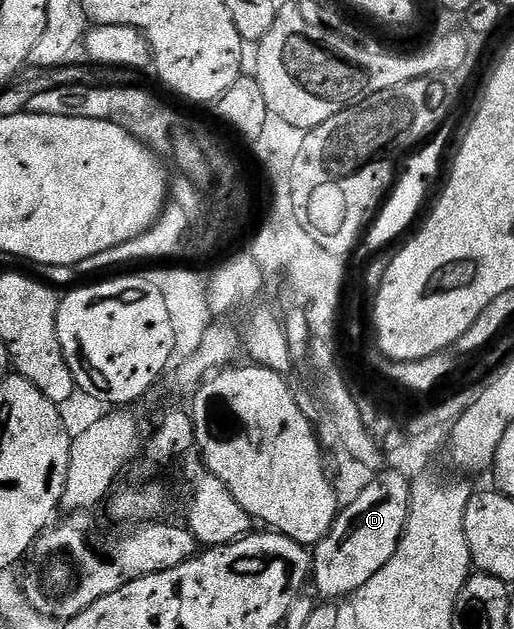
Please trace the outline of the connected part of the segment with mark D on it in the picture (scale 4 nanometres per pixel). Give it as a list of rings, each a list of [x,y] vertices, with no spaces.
[[[378,472],[359,497],[338,512],[329,534],[311,553],[311,585],[317,588],[321,599],[333,603],[338,600],[336,597],[348,598],[395,555],[409,514],[410,484],[404,472]]]

